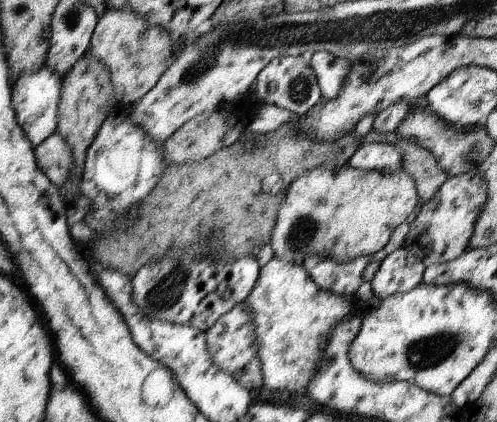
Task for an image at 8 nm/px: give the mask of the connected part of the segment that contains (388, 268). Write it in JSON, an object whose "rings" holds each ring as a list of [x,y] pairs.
{"rings":[[[401,247],[392,252],[380,264],[372,283],[372,292],[377,301],[397,294],[405,288],[415,288],[423,282],[425,265],[416,254]]]}

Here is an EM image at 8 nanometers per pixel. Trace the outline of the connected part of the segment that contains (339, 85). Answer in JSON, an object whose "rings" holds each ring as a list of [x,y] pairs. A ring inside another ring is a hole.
{"rings":[[[316,52],[311,56],[309,64],[312,66],[312,70],[316,74],[316,79],[319,82],[320,89],[322,90],[324,100],[334,100],[340,90],[344,88],[344,82],[348,80],[348,72],[350,69],[350,62],[348,60],[342,60],[342,58],[336,58],[330,52]]]}

